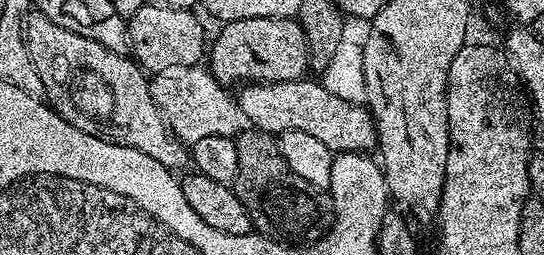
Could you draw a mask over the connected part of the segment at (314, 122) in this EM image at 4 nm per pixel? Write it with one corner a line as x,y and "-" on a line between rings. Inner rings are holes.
304,78
272,84
244,84
238,89
237,99
244,121
258,131
278,134
301,130
313,134
333,154
341,152
370,153
376,147
375,120
362,104
345,102
337,94
325,90
318,79
-
371,148
371,149
370,149

